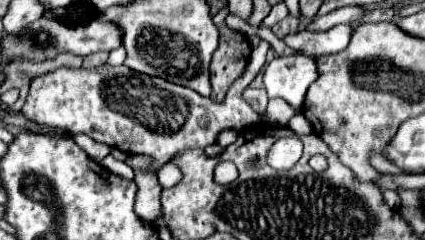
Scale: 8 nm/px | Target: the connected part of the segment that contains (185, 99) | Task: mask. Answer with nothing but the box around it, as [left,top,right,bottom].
[21,40,270,164]

